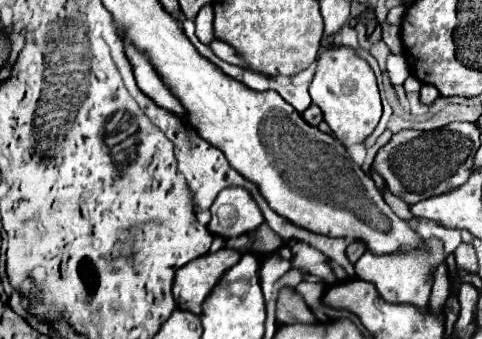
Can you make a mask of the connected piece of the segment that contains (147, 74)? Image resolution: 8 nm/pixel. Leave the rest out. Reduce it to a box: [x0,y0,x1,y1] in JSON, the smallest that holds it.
[124,41,188,123]

